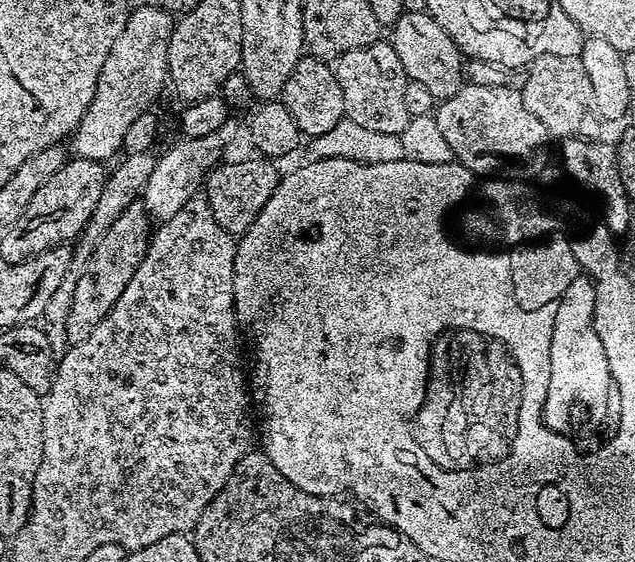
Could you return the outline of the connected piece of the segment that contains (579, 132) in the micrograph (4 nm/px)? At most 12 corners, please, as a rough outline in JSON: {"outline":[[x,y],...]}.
{"outline":[[580,58],[528,65],[523,105],[554,140],[606,138]]}

